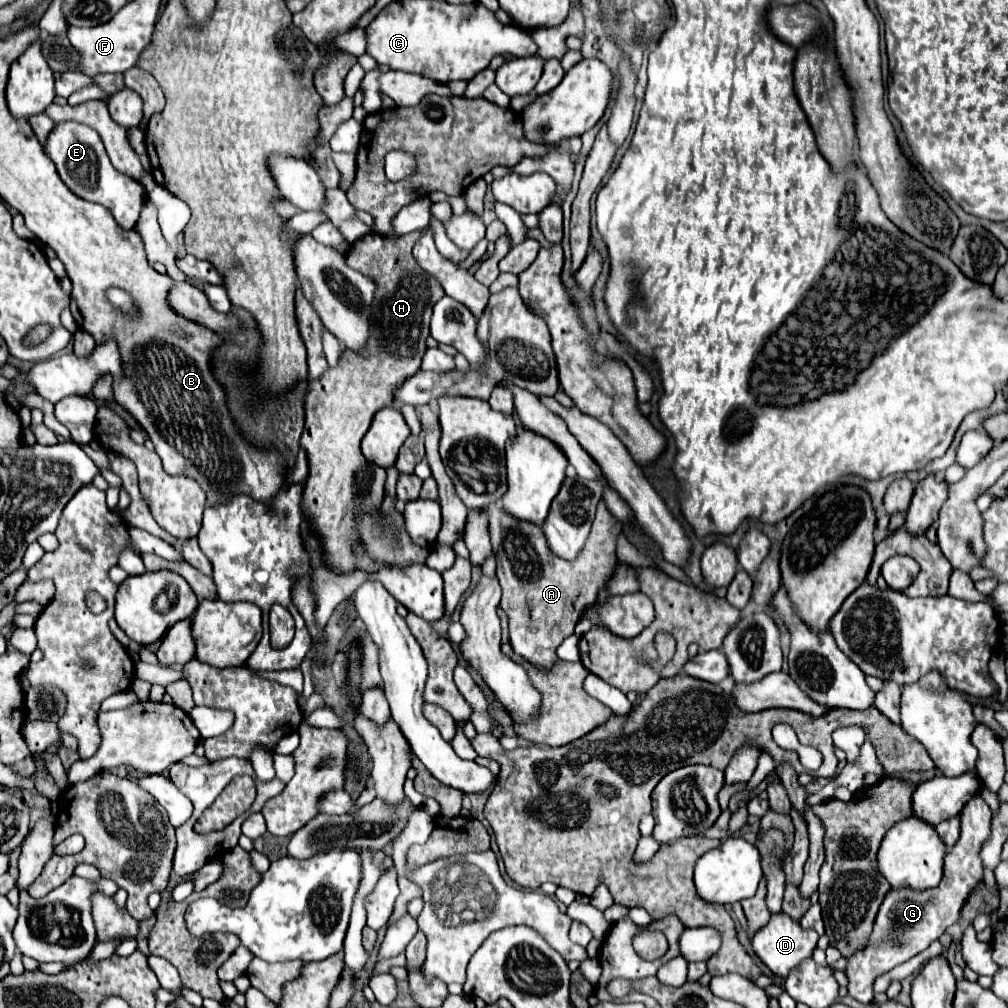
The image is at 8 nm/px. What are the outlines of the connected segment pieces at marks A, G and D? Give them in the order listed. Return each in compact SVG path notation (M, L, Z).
M601 500L585 546L575 560L567 562L549 550L539 524L517 520L499 504L489 504L485 512L489 518L489 536L497 558L497 578L503 588L501 608L509 616L509 642L515 654L547 670L557 662L557 646L573 634L583 610L595 604L599 588L605 586L613 574L617 564L615 546L617 536L621 534L621 522L615 524L615 516Z
M975 794L961 810L961 836L951 852L945 854L943 864L943 880L937 888L913 892L909 888L905 890L891 890L877 914L873 932L869 936L869 944L865 950L857 952L853 958L849 958L847 964L847 978L849 978L849 996L869 1004L873 1000L873 982L879 974L889 972L901 962L907 962L915 954L929 948L933 940L937 940L953 922L957 922L959 912L971 894L971 890L983 880L983 868L981 868L981 842L989 838L989 822L991 822L991 810L987 802Z
M771 914L771 920L757 930L757 934L753 934L751 938L753 942L753 950L755 954L771 968L771 972L779 978L787 978L789 970L793 970L793 966L797 966L801 960L809 958L817 946L817 932L813 928L803 930L801 924L793 918L789 918L787 914Z

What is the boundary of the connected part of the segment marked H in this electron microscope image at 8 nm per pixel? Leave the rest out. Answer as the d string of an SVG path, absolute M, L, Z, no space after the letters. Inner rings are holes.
M369 232L365 234L361 240L353 242L351 248L347 250L347 256L345 256L345 264L351 266L353 270L359 270L361 274L367 274L369 278L373 278L373 282L377 284L377 290L375 290L375 298L373 298L373 304L371 304L371 318L369 318L369 340L365 344L365 348L361 352L355 352L355 350L345 350L337 362L335 368L327 368L323 372L321 378L317 380L309 380L309 386L307 386L307 394L305 394L305 430L303 430L303 436L301 436L301 446L307 450L307 456L309 456L309 478L307 478L307 484L305 484L305 490L303 490L303 498L301 498L301 510L303 514L307 516L307 520L313 524L313 528L319 532L321 536L321 542L325 546L325 554L321 556L323 558L323 564L327 566L327 570L331 572L337 572L341 570L341 574L351 574L355 570L355 556L353 556L353 546L359 544L359 538L357 538L357 524L355 524L355 518L377 508L381 504L381 498L385 494L385 470L381 470L379 466L371 464L365 460L365 456L361 454L361 440L365 436L365 432L369 430L369 424L371 424L371 418L373 414L379 410L379 408L385 408L385 406L391 406L393 404L393 398L395 398L395 390L397 386L401 386L401 382L405 382L407 378L411 378L419 366L421 366L421 358L427 350L425 346L425 340L429 336L429 320L431 320L431 308L433 304L445 294L441 284L437 284L437 280L433 276L429 276L425 270L421 270L411 254L411 248L413 244L417 242L417 238L421 236L421 232L411 232L411 234L405 234L401 238L387 238L387 236L381 236L381 234L375 234L375 232Z

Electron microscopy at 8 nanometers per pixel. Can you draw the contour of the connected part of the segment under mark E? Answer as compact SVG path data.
M59 122L49 132L43 150L53 160L61 180L67 184L67 188L73 194L77 194L89 202L97 202L97 204L105 206L121 228L131 230L135 226L135 222L141 214L141 206L145 202L145 188L137 180L133 180L113 168L101 138L93 128L79 124L79 122Z

